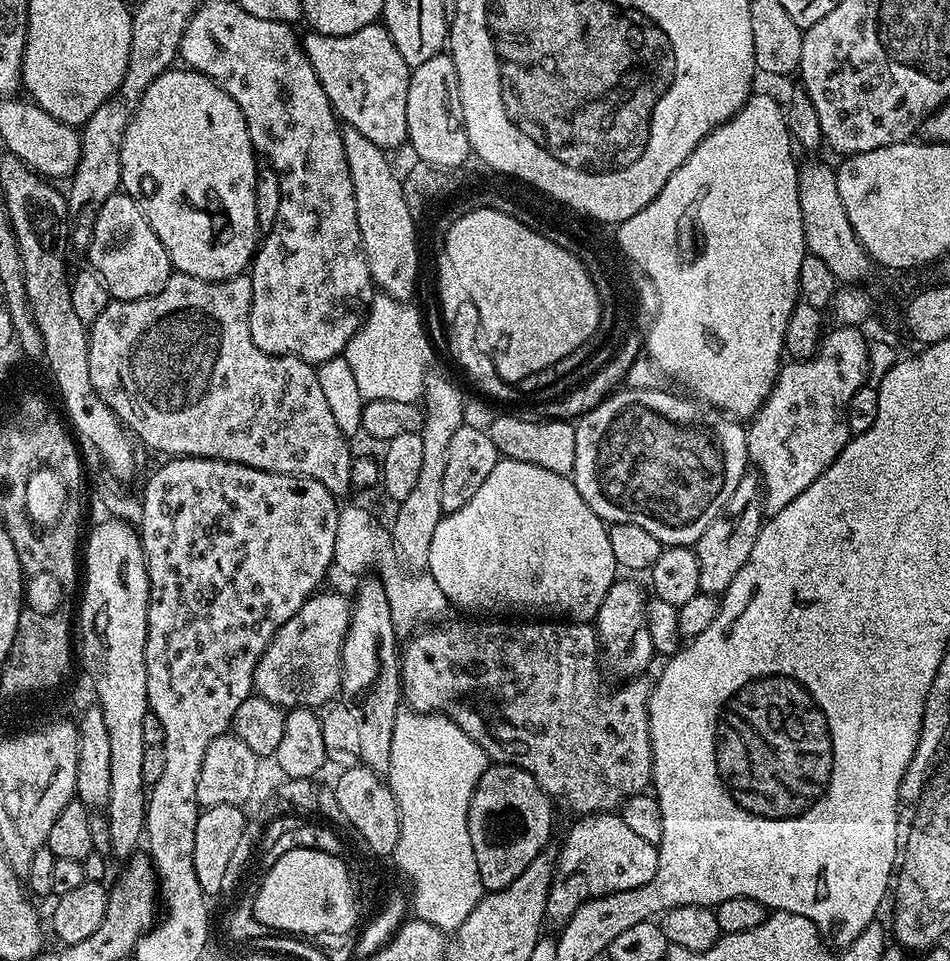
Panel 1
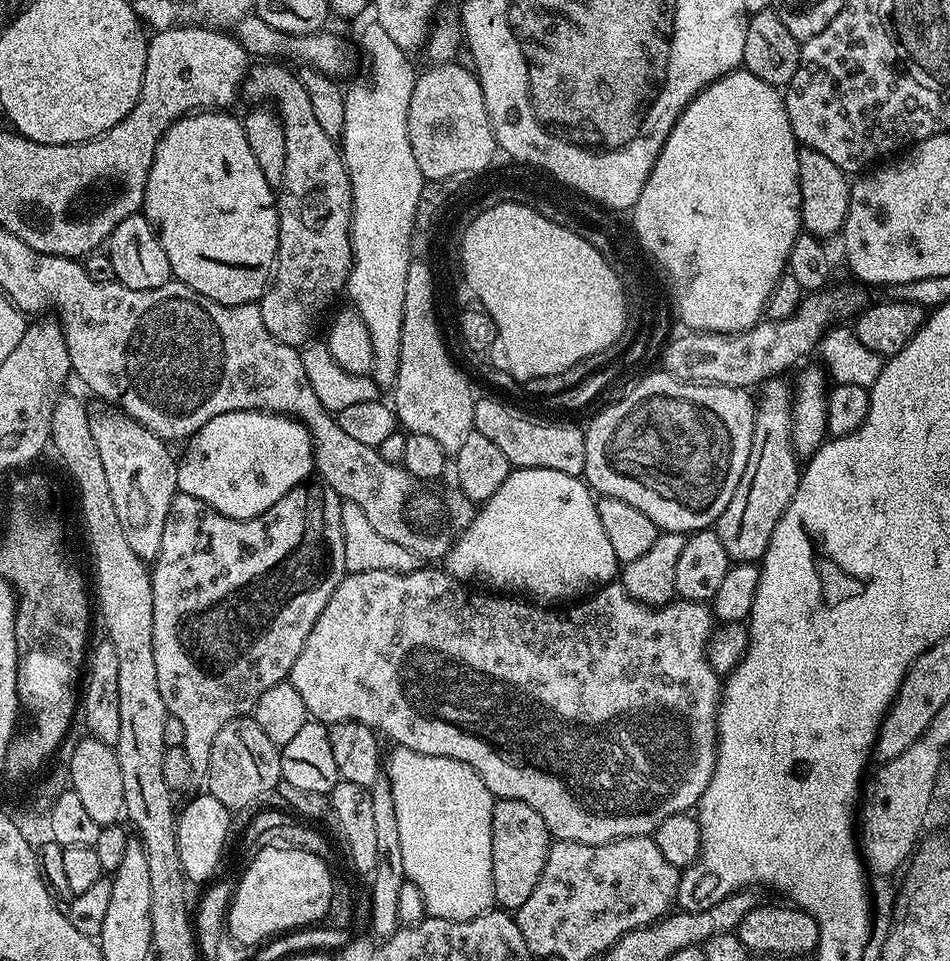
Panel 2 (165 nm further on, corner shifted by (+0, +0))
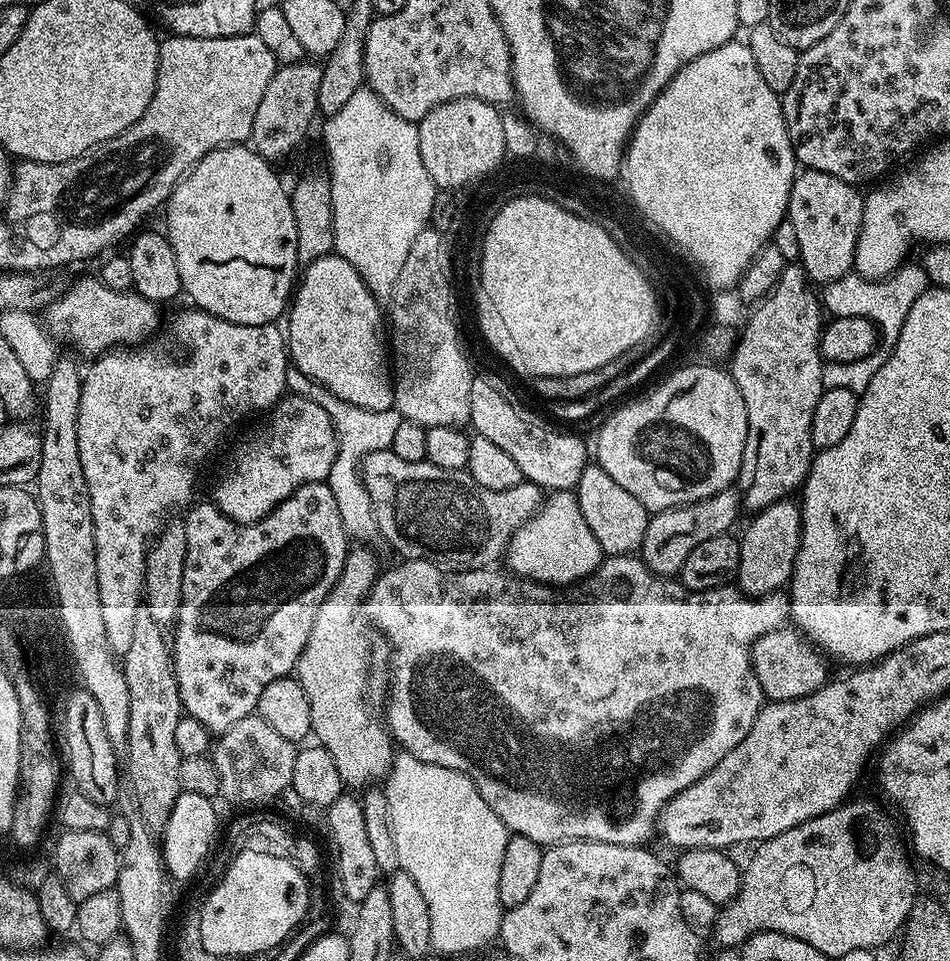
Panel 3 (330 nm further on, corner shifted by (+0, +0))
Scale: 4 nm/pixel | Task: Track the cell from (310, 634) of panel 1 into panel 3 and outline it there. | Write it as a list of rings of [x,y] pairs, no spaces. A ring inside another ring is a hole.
[[[636,554],[609,556],[601,559],[600,565],[588,577],[567,586],[538,584],[534,580],[525,580],[504,570],[495,572],[497,569],[492,566],[471,570],[445,570],[439,564],[431,564],[429,560],[404,560],[399,563],[394,565],[389,572],[381,571],[377,575],[374,586],[369,590],[362,604],[362,612],[368,623],[383,639],[385,636],[389,646],[392,647],[392,685],[388,688],[388,696],[386,692],[386,703],[383,705],[382,715],[388,725],[388,731],[392,734],[393,741],[403,751],[414,754],[414,758],[418,758],[422,762],[430,762],[434,766],[446,766],[450,770],[458,770],[469,776],[474,782],[474,786],[478,786],[478,794],[482,794],[482,798],[486,798],[486,806],[490,806],[490,810],[494,810],[494,814],[498,814],[498,818],[502,818],[509,833],[530,838],[530,842],[541,846],[565,844],[567,840],[589,840],[590,842],[606,842],[622,846],[630,846],[631,844],[640,846],[648,842],[644,840],[654,836],[654,829],[657,827],[663,808],[675,796],[682,794],[682,790],[694,786],[694,782],[698,782],[698,778],[702,778],[707,772],[714,770],[714,766],[718,766],[718,762],[722,762],[722,758],[726,758],[726,754],[730,754],[730,750],[734,750],[734,746],[738,746],[738,742],[742,742],[746,738],[746,734],[750,734],[750,726],[754,726],[754,718],[758,718],[760,709],[766,700],[764,692],[760,689],[758,678],[752,669],[752,647],[754,642],[758,642],[758,638],[762,638],[762,634],[770,634],[770,630],[785,627],[790,620],[790,600],[783,591],[772,592],[769,596],[759,598],[745,596],[736,586],[695,592],[685,588],[679,579],[655,576]]]

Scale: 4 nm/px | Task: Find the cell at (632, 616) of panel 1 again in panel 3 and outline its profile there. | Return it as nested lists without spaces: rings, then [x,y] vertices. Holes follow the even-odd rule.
[[[723,488],[721,492],[705,500],[649,515],[646,534],[640,543],[638,555],[655,576],[675,577],[682,562],[686,562],[690,550],[694,550],[694,546],[701,542],[706,542],[706,538],[731,533],[732,523],[739,518],[740,512],[742,513],[742,501],[739,491]]]

